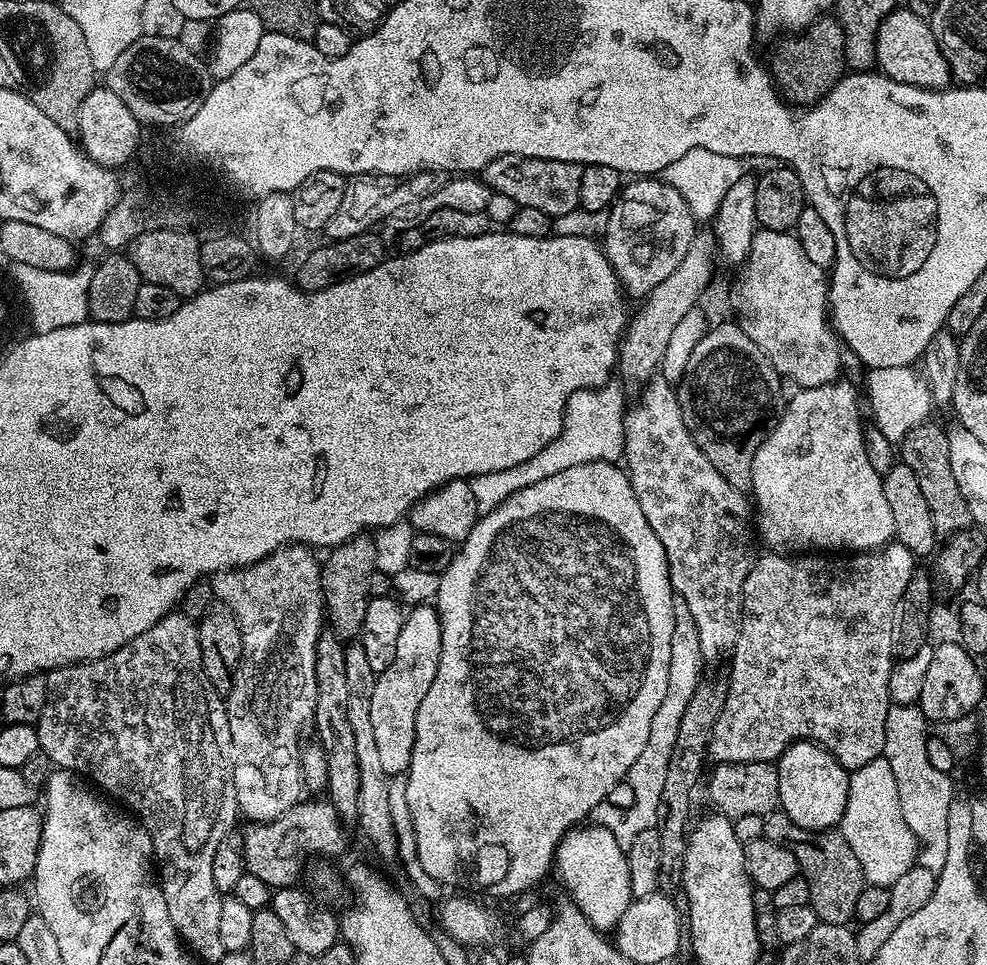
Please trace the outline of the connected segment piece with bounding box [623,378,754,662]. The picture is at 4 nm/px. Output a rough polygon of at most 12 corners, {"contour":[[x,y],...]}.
{"contour":[[676,388],[624,417],[628,479],[705,662],[740,633],[754,512]]}

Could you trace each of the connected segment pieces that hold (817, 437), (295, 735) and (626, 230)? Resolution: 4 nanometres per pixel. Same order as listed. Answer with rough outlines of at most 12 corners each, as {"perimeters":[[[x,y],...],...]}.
{"perimeters":[[[849,379],[799,389],[751,467],[775,555],[895,537]],[[295,542],[211,577],[242,654],[226,694],[236,802],[301,799],[321,561]],[[660,178],[621,187],[602,235],[643,298],[686,258],[698,221]]]}

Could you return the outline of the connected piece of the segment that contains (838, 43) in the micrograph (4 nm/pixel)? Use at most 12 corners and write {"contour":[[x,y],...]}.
{"contour":[[825,14],[781,39],[770,72],[811,106],[845,75],[844,31]]}

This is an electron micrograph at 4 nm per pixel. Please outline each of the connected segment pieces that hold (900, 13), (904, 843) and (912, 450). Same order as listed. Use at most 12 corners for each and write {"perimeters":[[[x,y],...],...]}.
{"perimeters":[[[904,6],[876,35],[883,75],[943,90],[954,77],[931,23]],[[890,763],[849,775],[838,831],[865,881],[892,884],[917,863]],[[925,422],[899,441],[937,537],[965,531],[966,498],[947,431]]]}

